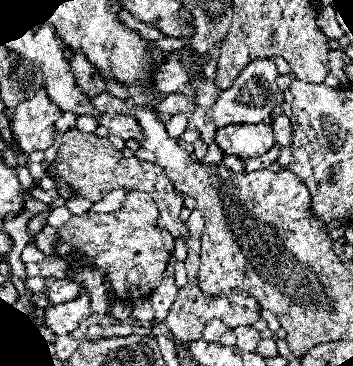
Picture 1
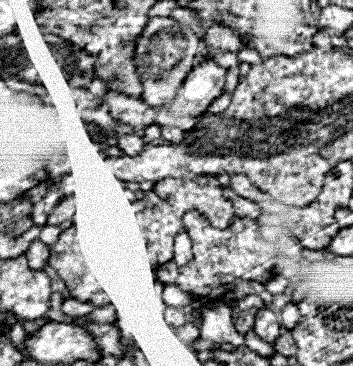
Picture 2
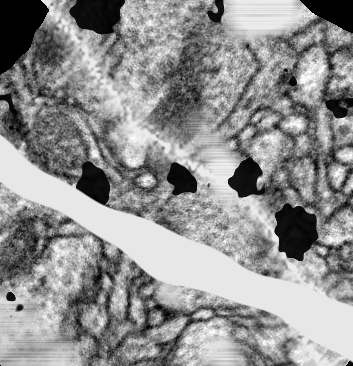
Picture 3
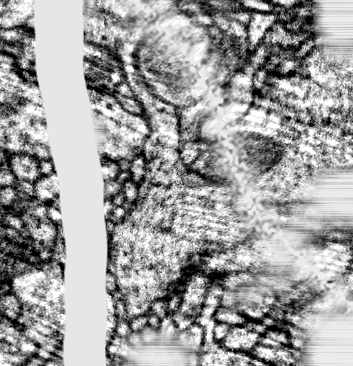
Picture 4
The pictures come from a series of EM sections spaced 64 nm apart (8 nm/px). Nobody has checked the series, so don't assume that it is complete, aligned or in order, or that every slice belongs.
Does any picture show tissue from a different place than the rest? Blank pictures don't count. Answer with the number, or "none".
none

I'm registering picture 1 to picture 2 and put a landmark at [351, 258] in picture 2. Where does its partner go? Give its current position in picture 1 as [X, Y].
[182, 359]

